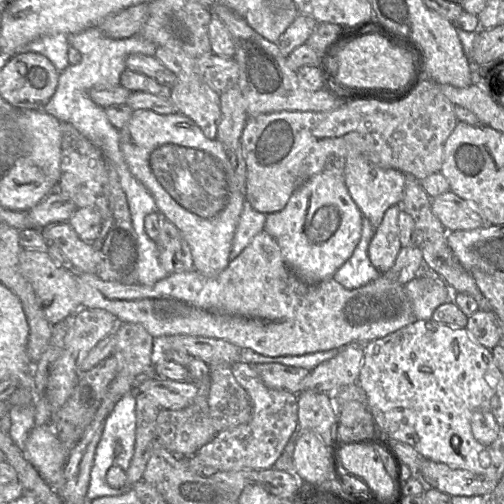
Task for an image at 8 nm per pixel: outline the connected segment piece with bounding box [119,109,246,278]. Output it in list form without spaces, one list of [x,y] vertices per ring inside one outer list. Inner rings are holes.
[[[134,110],[130,120],[126,125],[119,129],[119,146],[124,160],[132,175],[142,184],[153,196],[158,212],[161,216],[167,218],[183,234],[188,242],[194,263],[194,270],[201,275],[211,278],[219,275],[230,262],[230,252],[234,234],[246,202],[244,191],[240,189],[234,176],[227,150],[224,145],[216,139],[208,139],[204,136],[201,129],[188,117],[180,114],[159,114],[150,110]]]

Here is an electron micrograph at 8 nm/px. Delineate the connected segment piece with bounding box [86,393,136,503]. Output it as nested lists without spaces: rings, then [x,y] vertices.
[[[127,393],[122,396],[108,415],[102,437],[97,445],[94,461],[90,473],[90,481],[87,489],[87,500],[90,503],[93,499],[103,496],[118,496],[127,493],[133,484],[126,484],[122,488],[114,488],[106,481],[108,470],[113,467],[128,469],[135,447],[136,439],[136,394]]]

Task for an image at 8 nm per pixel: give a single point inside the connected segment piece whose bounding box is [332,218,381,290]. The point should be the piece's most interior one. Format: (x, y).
(357, 271)

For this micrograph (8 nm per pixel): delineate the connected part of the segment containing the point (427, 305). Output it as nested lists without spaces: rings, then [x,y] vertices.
[[[417,276],[404,285],[416,320],[430,320],[437,307],[453,302],[453,294],[439,276]]]

